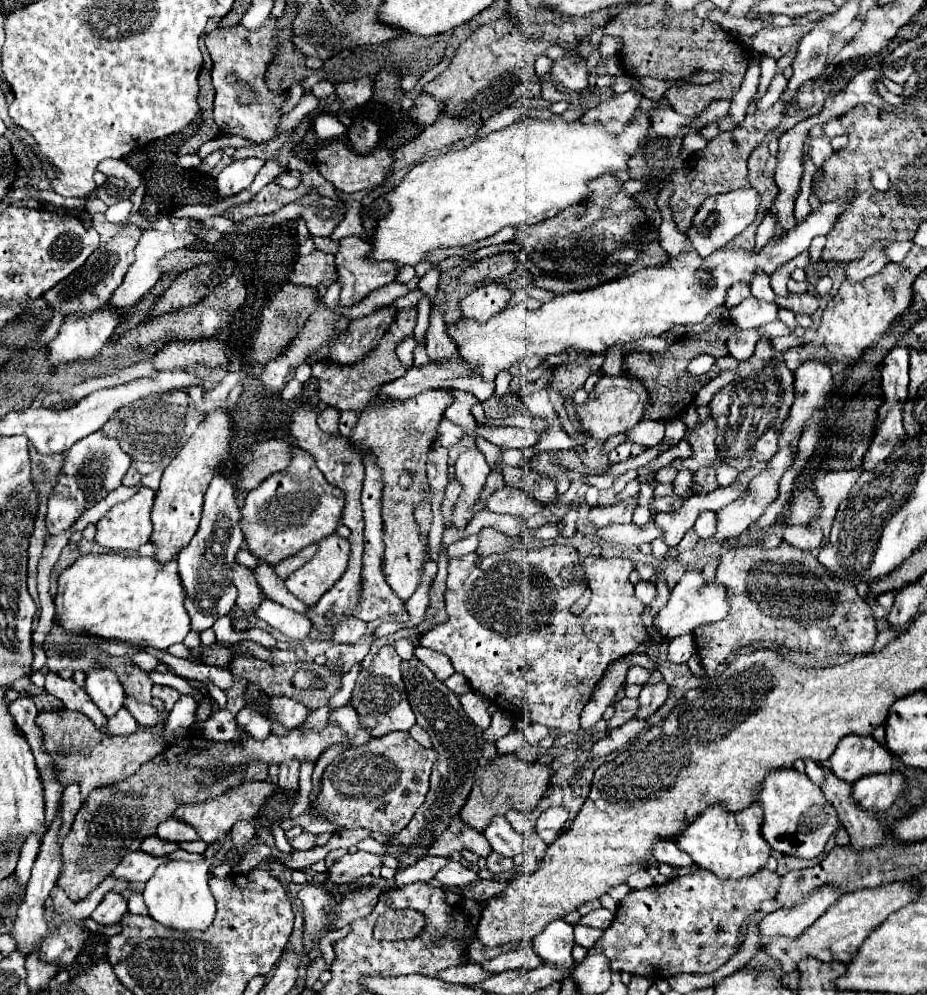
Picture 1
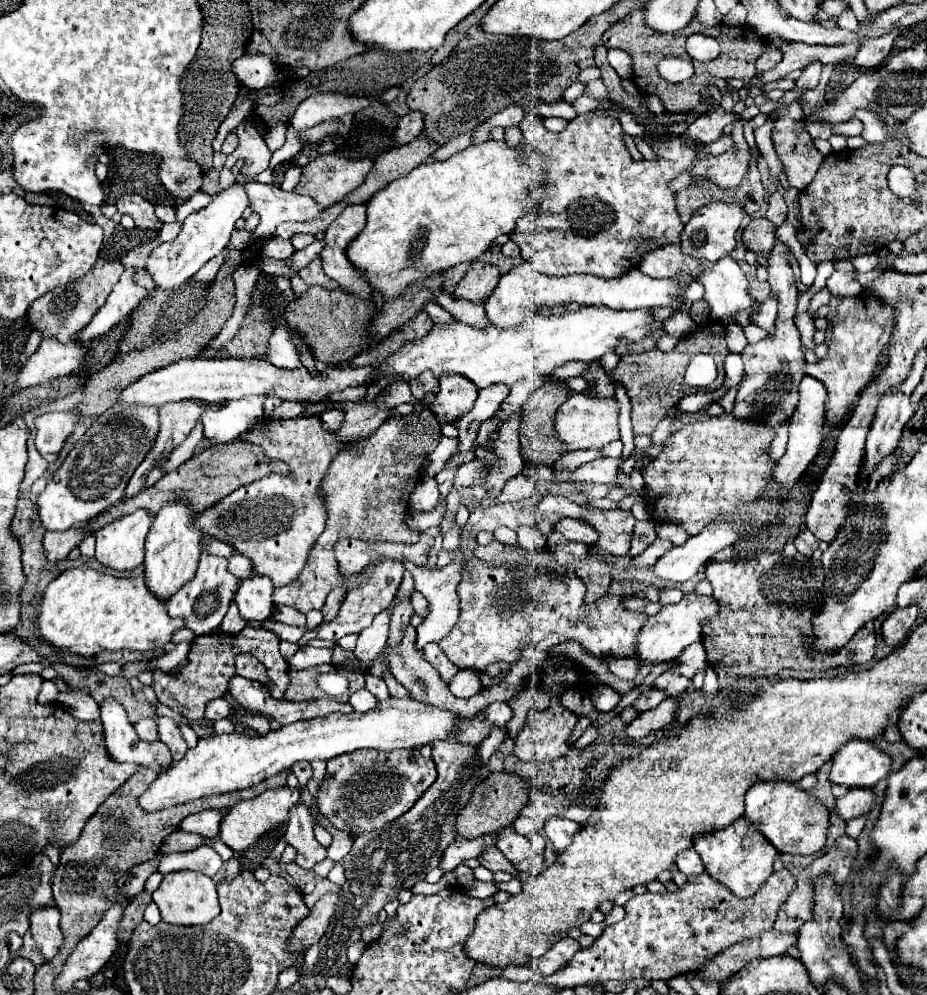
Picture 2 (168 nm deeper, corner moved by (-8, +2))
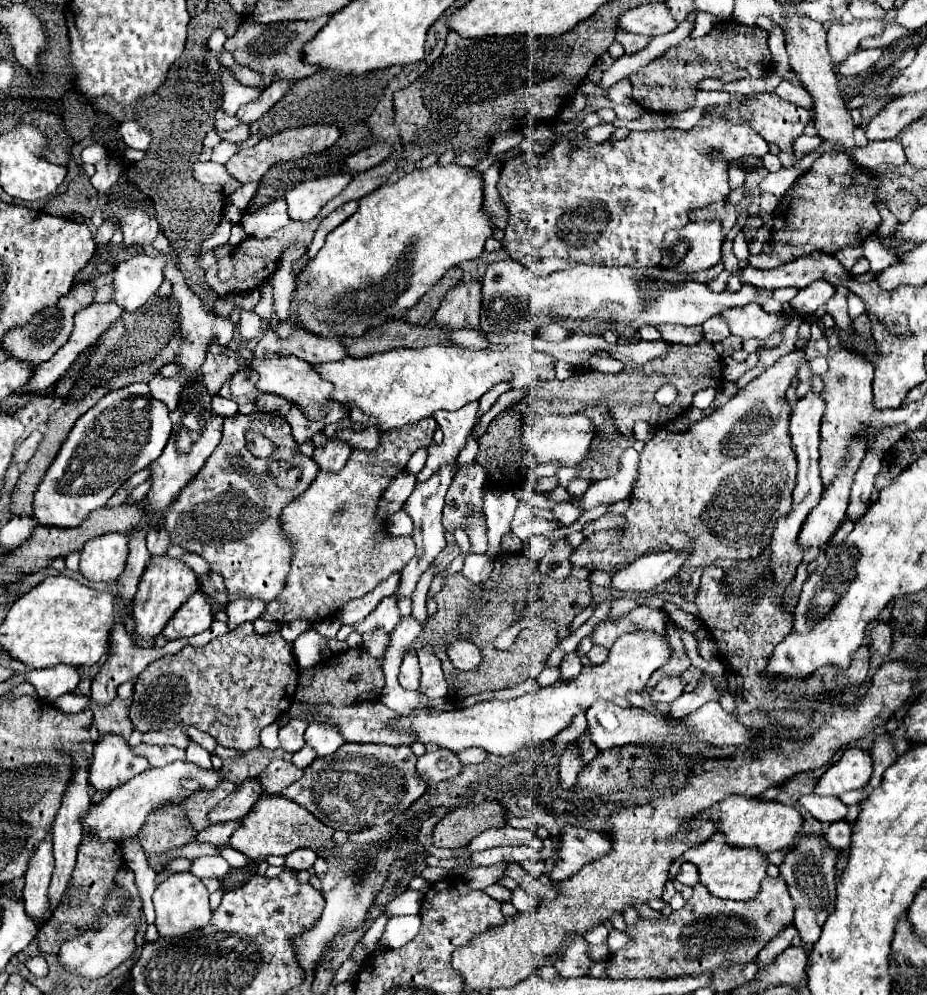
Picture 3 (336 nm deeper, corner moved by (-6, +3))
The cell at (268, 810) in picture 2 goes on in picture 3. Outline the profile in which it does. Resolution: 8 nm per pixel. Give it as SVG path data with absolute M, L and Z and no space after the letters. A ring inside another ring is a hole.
M260 795L258 803L252 805L252 811L242 819L240 827L230 837L230 847L244 853L250 859L260 861L268 855L288 855L294 849L310 847L310 849L324 849L324 857L328 859L334 855L334 829L320 823L308 809L292 803L292 799L284 799L282 795Z

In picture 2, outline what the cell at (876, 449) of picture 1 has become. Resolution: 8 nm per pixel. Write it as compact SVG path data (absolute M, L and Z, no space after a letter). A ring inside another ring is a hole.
M890 454L890 456L888 456L888 460L884 460L884 462L878 466L878 472L874 472L874 476L870 476L870 478L868 478L868 482L874 486L874 484L878 484L882 478L886 478L886 476L894 470L896 460L898 460L898 456L896 456L896 454Z

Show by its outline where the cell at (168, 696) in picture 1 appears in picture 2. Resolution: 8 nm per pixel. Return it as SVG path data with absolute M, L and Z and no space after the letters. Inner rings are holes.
M244 628L238 634L214 632L214 634L206 634L206 636L196 636L188 654L187 664L180 668L179 674L175 674L175 672L166 674L158 668L152 670L152 674L154 674L152 690L156 692L160 704L182 714L192 724L204 726L206 724L204 722L206 720L204 718L206 704L228 692L228 682L230 682L230 678L236 676L234 658L240 652L246 652L246 654L252 654L254 658L258 658L266 666L266 674L270 678L270 686L266 686L266 688L276 700L282 700L284 692L290 684L290 676L288 676L290 666L282 658L278 646L280 646L280 638L272 630L266 630L266 628Z

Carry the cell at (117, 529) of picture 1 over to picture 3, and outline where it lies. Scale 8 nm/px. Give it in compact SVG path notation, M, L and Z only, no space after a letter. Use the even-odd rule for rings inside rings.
M104 533L92 537L80 551L80 571L92 581L118 579L128 561L130 535L126 533Z

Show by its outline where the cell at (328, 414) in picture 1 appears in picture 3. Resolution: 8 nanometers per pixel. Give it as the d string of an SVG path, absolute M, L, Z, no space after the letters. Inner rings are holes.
M236 413L224 421L222 439L200 473L168 507L164 515L164 529L170 533L172 543L202 555L212 565L212 571L224 577L230 601L240 597L272 601L284 589L292 551L296 551L292 539L288 539L282 529L282 509L312 485L318 471L316 461L298 451L298 443L294 441L286 419L272 413ZM248 431L262 433L276 445L276 451L270 457L260 459L258 465L254 465L254 455L246 447ZM270 461L284 461L290 467L298 467L298 485L290 491L276 487L266 471ZM254 467L260 475L254 475Z

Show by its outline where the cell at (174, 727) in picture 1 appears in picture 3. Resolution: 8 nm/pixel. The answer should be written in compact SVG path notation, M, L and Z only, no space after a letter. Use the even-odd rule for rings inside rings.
M192 739L188 743L188 747L186 747L186 759L200 765L200 767L204 767L204 769L210 769L210 765L212 765L210 763L210 753L204 747L200 747L196 741L192 741Z

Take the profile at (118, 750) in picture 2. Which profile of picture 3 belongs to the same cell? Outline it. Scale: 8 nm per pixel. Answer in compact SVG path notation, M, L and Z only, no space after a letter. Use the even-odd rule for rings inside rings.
M102 735L96 743L94 743L94 761L90 765L90 785L96 791L106 791L106 789L116 789L120 785L124 785L126 781L130 781L134 775L142 773L144 769L150 769L148 759L136 755L132 751L132 747L128 745L128 741L122 735Z

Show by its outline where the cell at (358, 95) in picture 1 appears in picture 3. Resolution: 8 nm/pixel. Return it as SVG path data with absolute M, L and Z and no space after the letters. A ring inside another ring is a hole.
M310 125L310 127L294 127L288 131L280 131L272 137L262 139L258 145L254 147L242 147L228 163L226 169L242 183L250 183L250 181L260 181L264 177L264 173L280 161L288 161L288 159L298 159L302 155L310 155L310 153L320 153L328 147L332 147L340 137L340 131L332 125Z

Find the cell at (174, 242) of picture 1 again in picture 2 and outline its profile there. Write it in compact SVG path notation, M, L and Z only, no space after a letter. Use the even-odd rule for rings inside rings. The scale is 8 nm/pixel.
M126 270L122 274L120 282L114 286L112 294L106 298L106 304L94 314L90 324L82 328L82 332L78 334L76 340L80 344L88 344L90 340L96 340L104 332L108 332L122 318L126 318L138 306L138 302L148 294L146 288L140 288L132 282L132 274L134 270Z

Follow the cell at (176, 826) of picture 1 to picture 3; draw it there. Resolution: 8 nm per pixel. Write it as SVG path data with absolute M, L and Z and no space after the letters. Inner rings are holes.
M246 779L240 787L236 787L236 791L232 795L222 799L218 803L218 807L208 813L210 825L228 823L228 821L236 821L236 819L244 817L260 795L262 795L262 789L256 783L256 779Z

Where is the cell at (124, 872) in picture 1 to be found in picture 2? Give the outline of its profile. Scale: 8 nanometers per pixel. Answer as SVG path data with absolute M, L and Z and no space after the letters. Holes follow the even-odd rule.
M202 846L194 852L180 852L180 854L166 854L160 860L160 872L178 872L178 870L196 870L206 876L214 876L222 868L222 858L210 848Z

